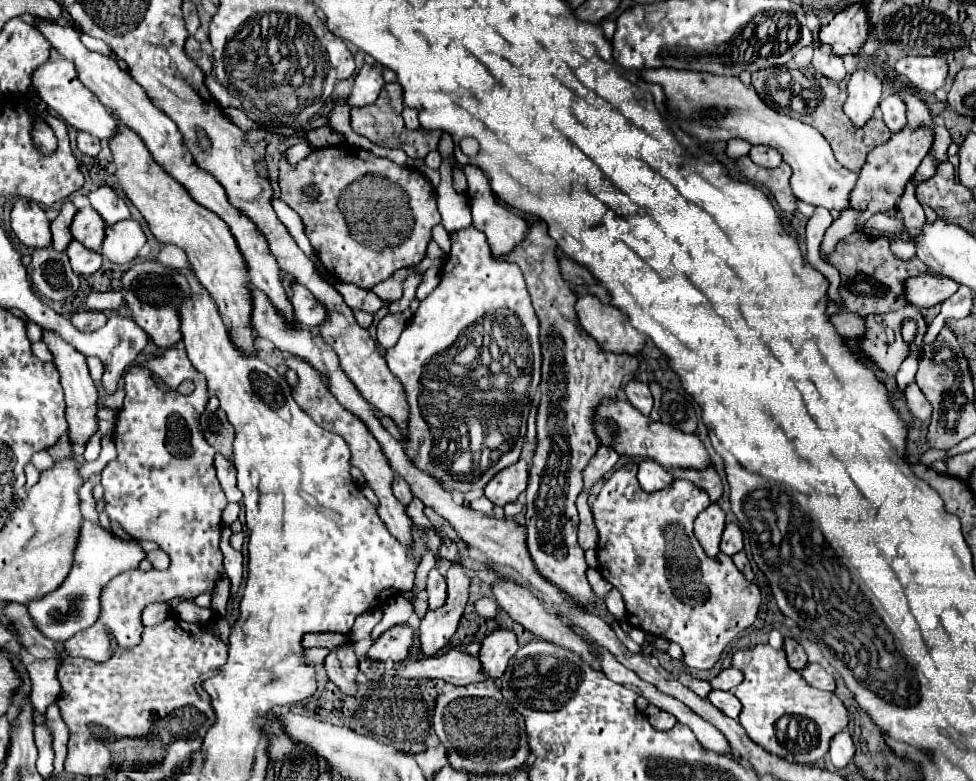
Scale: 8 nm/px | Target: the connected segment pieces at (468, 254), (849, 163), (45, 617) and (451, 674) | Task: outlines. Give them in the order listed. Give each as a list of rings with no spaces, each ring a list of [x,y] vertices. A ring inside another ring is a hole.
[[[476,227],[452,231],[450,243],[452,251],[442,267],[442,281],[420,301],[418,311],[412,315],[398,343],[386,351],[386,363],[404,385],[410,403],[408,435],[402,439],[406,453],[416,467],[430,471],[448,491],[468,493],[484,489],[498,471],[518,461],[526,435],[526,417],[540,383],[542,351],[538,315],[520,267],[510,261],[498,261],[490,251],[486,235]],[[498,365],[502,369],[502,381],[478,381],[484,375],[496,375]]]
[[[786,65],[764,69],[762,83],[754,83],[754,89],[758,91],[760,99],[768,107],[774,107],[776,111],[798,117],[802,123],[810,123],[812,127],[816,127],[830,143],[836,161],[854,173],[858,173],[862,169],[866,155],[874,147],[886,143],[892,135],[880,115],[876,115],[864,129],[856,129],[842,111],[842,105],[846,101],[846,91],[838,83],[834,83],[830,79],[826,81],[826,77],[818,71],[814,71],[814,67],[802,67],[798,71],[790,69]]]
[[[84,521],[74,565],[68,577],[64,579],[62,587],[56,587],[54,591],[50,591],[50,595],[42,595],[42,599],[34,599],[28,603],[28,611],[36,621],[36,627],[54,641],[66,641],[74,633],[92,627],[98,621],[98,615],[102,613],[102,605],[100,605],[102,587],[106,587],[106,583],[114,575],[136,569],[138,563],[144,559],[146,553],[136,541],[116,537],[114,533],[106,531],[102,525]]]
[[[450,649],[448,653],[436,655],[430,659],[418,659],[418,661],[406,663],[400,669],[396,669],[396,675],[408,677],[408,679],[438,677],[452,685],[470,685],[470,683],[488,679],[488,675],[482,673],[480,659],[458,649]]]

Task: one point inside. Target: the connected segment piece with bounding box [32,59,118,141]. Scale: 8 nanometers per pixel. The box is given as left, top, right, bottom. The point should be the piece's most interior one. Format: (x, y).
(57, 82)

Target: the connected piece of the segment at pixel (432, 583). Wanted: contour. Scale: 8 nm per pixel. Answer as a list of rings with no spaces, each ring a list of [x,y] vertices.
[[[432,569],[428,573],[426,593],[428,593],[428,607],[430,609],[438,609],[446,603],[446,577],[440,575],[438,569]]]

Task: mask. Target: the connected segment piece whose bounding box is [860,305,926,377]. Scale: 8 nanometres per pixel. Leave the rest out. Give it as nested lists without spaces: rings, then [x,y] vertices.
[[[914,305],[902,307],[892,313],[884,313],[884,315],[868,315],[866,317],[868,331],[866,331],[866,337],[860,341],[864,355],[892,377],[896,375],[900,363],[906,359],[908,347],[910,347],[902,339],[902,323],[906,319],[916,321],[918,329],[916,329],[914,343],[920,345],[926,333],[926,323]]]

